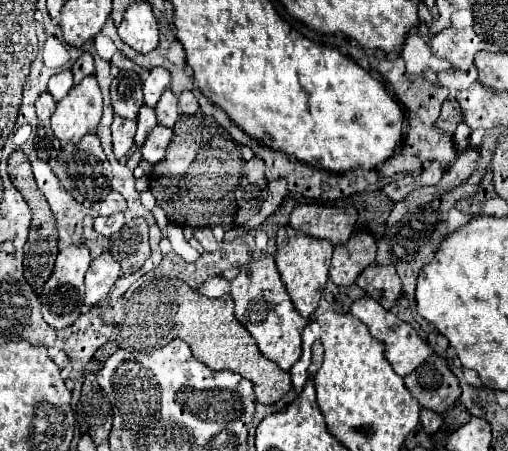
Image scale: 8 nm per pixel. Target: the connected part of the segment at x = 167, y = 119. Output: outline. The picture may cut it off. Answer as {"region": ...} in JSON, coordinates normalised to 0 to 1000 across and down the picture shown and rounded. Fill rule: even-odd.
{"region":[[[337,200],[321,204],[317,222],[305,235],[305,253],[309,253],[309,271],[317,279],[329,279],[329,284],[341,284],[341,275],[352,266],[352,257],[356,257],[352,226],[348,226],[348,213]]]}

